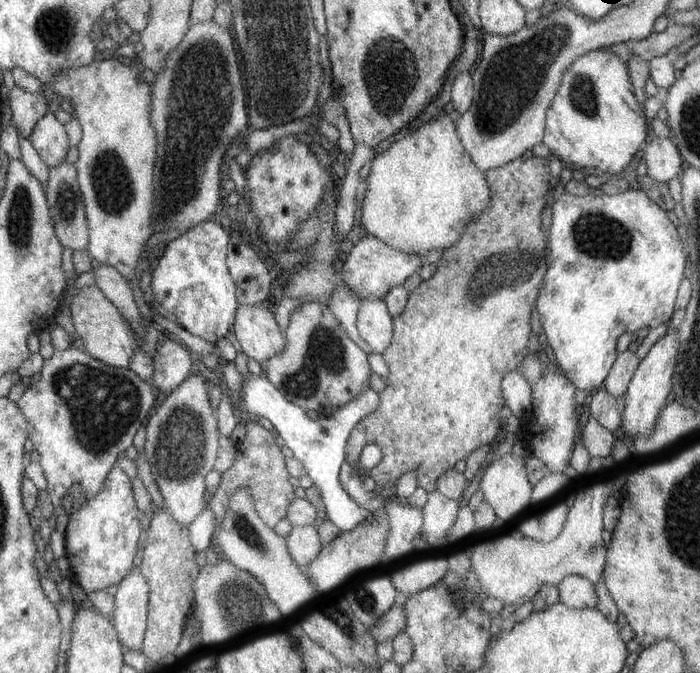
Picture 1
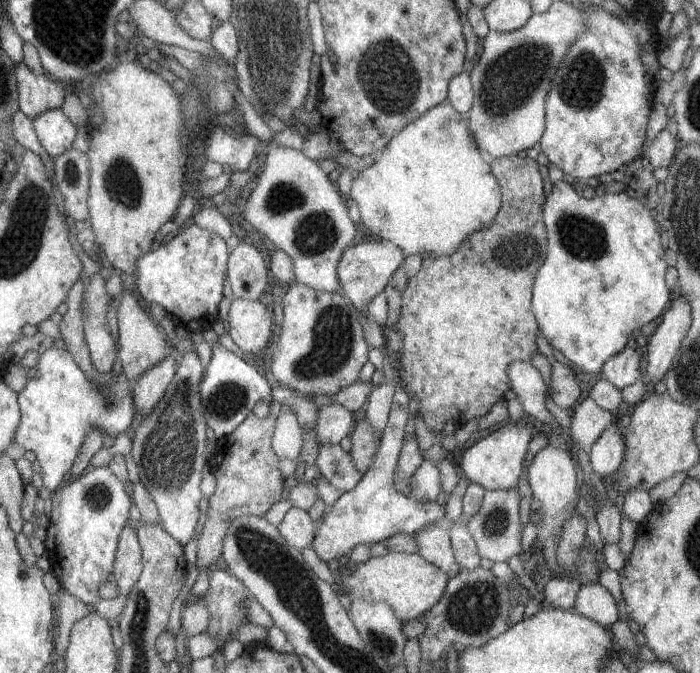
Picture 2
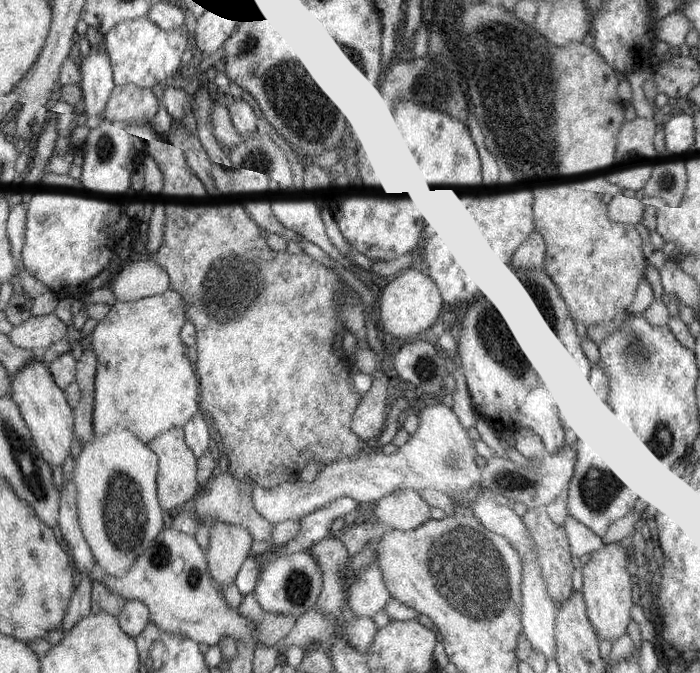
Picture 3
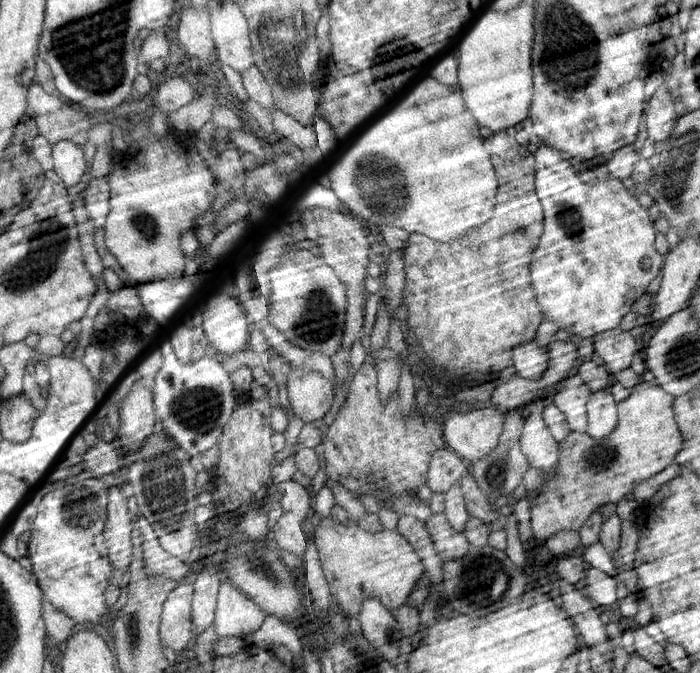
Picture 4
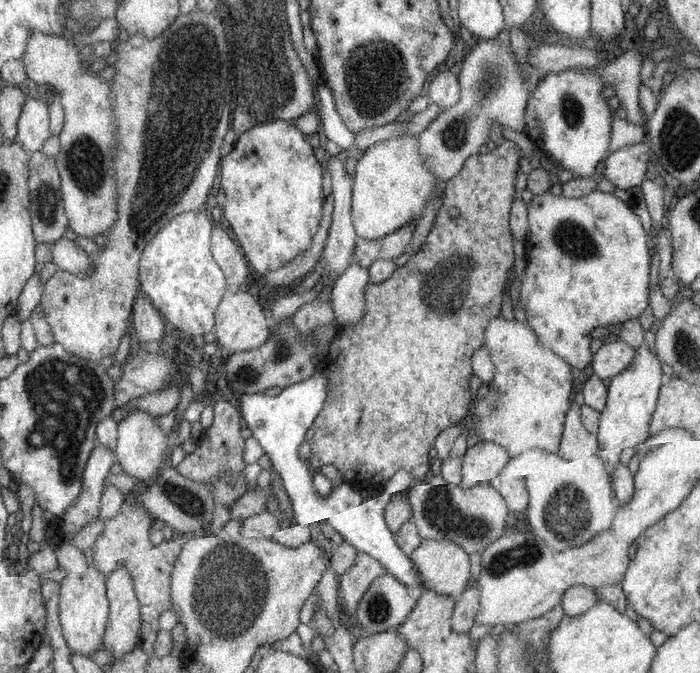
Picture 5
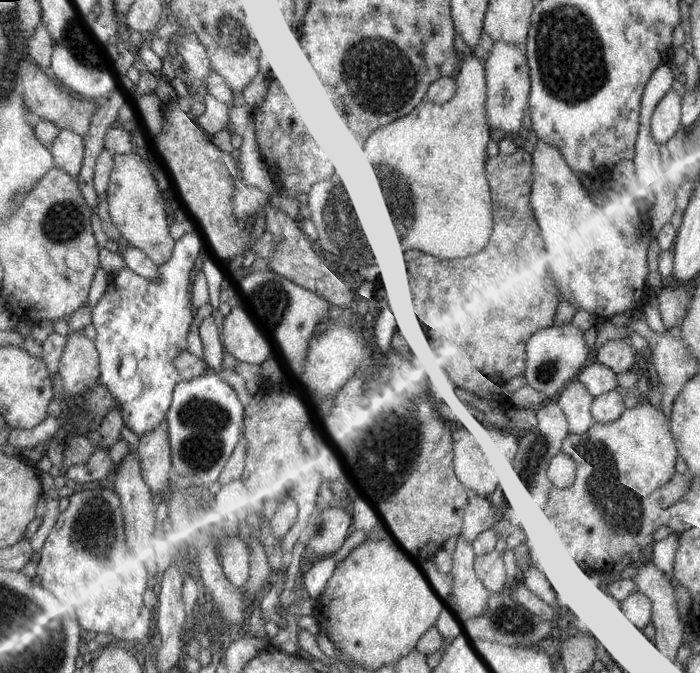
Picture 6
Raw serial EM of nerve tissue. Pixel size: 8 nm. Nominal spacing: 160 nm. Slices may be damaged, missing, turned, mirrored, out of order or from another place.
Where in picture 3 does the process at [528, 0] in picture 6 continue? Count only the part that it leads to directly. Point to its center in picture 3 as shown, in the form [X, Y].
[214, 27]

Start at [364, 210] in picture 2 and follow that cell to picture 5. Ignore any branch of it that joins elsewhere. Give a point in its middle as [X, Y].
[391, 183]

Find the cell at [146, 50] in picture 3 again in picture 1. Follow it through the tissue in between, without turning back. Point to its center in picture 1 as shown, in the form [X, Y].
[589, 0]

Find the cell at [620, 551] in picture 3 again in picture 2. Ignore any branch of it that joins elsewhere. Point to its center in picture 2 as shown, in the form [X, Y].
[92, 661]

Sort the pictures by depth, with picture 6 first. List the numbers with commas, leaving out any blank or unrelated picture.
6, 4, 2, 1, 5, 3

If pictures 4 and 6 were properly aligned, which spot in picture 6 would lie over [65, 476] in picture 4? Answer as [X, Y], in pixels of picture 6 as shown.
[85, 484]

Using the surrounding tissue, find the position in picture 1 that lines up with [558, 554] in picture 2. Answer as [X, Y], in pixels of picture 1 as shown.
[547, 540]

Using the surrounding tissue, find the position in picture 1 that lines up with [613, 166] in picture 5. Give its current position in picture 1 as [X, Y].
[637, 167]

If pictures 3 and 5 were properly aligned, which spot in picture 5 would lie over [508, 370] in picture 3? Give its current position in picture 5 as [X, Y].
[147, 382]

